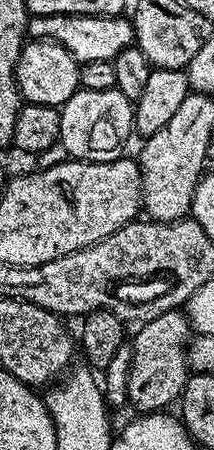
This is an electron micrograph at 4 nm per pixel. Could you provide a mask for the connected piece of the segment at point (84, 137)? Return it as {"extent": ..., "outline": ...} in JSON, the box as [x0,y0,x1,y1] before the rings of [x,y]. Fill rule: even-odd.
{"extent":[60,88,134,162],"outline":[[[79,88],[60,108],[60,145],[71,159],[83,162],[111,162],[123,153],[122,145],[134,130],[134,102],[124,92],[92,92]]]}

